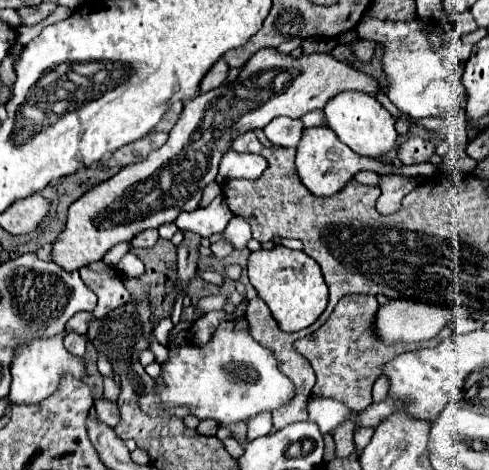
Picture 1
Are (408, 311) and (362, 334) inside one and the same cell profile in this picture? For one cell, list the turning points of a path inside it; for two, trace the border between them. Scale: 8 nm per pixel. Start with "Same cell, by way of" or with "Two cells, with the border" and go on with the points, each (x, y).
Two cells, with the border (379, 304), (378, 311), (372, 322), (373, 333), (387, 345), (394, 345), (400, 342), (416, 343)

